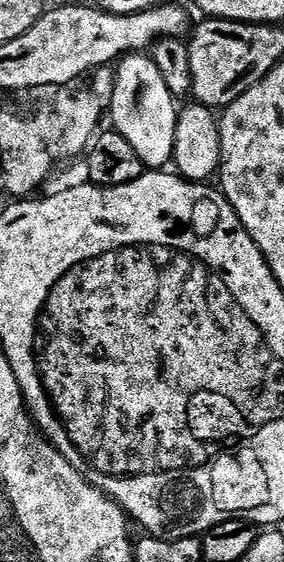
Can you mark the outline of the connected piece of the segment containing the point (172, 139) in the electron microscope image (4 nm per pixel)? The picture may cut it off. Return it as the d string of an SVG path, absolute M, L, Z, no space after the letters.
M129 54L120 61L119 66L121 74L111 96L111 106L109 102L109 116L111 114L118 130L116 133L133 145L144 167L164 169L177 152L179 124L175 98L152 57Z

